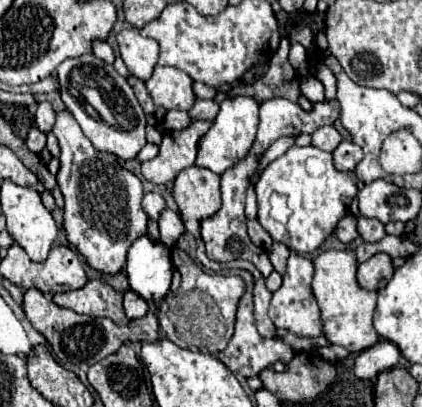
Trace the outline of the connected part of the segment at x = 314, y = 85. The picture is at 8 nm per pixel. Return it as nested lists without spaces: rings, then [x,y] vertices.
[[[307,75],[301,79],[301,93],[311,101],[311,103],[319,103],[325,99],[323,95],[323,85],[315,75]]]

